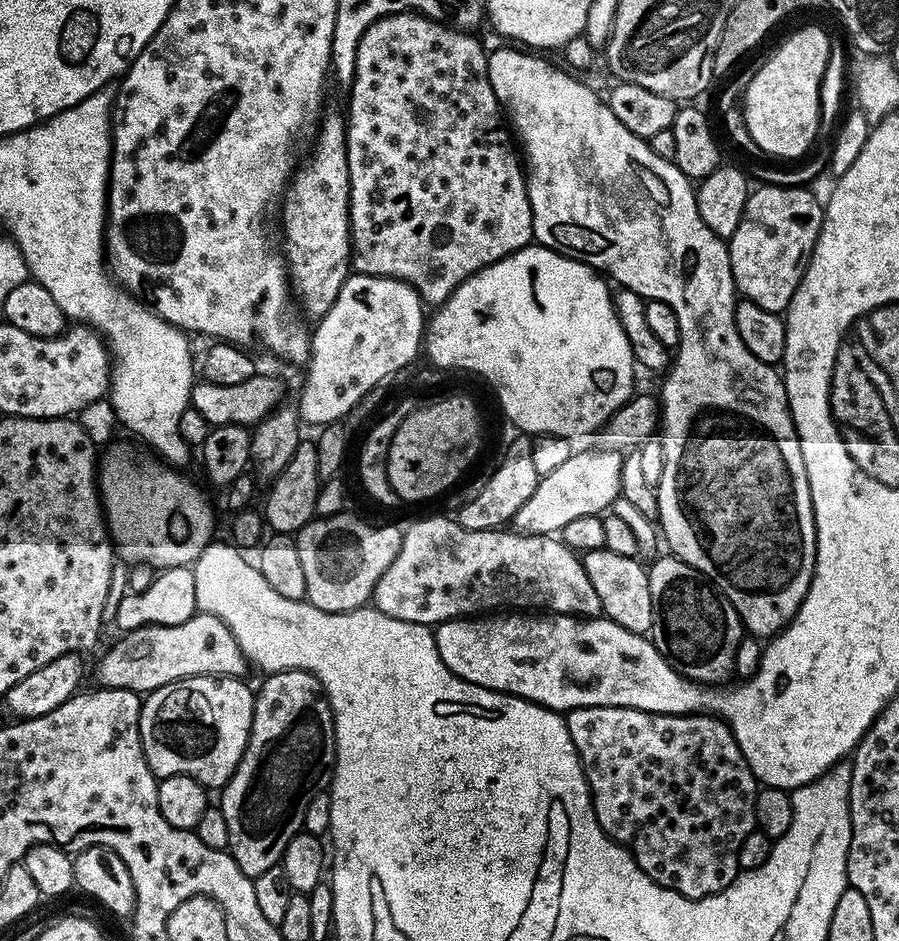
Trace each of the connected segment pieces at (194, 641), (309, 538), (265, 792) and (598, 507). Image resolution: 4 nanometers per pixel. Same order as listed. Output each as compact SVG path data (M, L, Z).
M205 612L181 625L150 625L127 633L104 657L96 668L99 687L125 688L131 692L147 694L170 682L191 676L247 677L250 662L242 654L234 634L216 616Z
M343 510L335 516L313 518L295 533L294 543L302 571L306 574L306 599L318 610L349 612L365 607L378 586L378 578L386 574L386 566L398 558L402 546L404 528L396 524L384 524L375 528Z
M290 668L274 672L255 693L256 705L252 729L244 757L236 773L228 779L222 789L224 797L218 807L226 814L226 826L230 830L227 851L241 870L253 878L266 874L266 870L277 867L284 859L284 851L296 835L304 828L306 810L319 792L332 783L336 770L336 722L324 688L309 672Z
M591 450L592 452L573 451L572 457L563 466L557 466L551 474L541 476L534 494L514 514L510 522L511 531L521 532L524 536L551 536L563 533L565 526L577 518L600 516L607 513L612 503L621 497L620 483L622 482L622 462L624 456L615 450Z

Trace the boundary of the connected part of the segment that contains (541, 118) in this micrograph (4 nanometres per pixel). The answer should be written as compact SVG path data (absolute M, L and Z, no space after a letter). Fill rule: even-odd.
M516 46L504 47L508 48L496 48L488 52L488 77L501 109L506 110L510 117L515 139L526 161L528 197L532 211L532 235L535 243L541 248L560 252L563 256L580 260L589 268L607 274L613 281L617 280L620 288L634 290L639 296L644 297L645 301L666 302L666 306L670 306L670 310L674 310L678 318L680 343L663 377L664 385L661 386L660 392L658 391L660 402L658 439L662 446L662 474L655 489L660 511L658 528L662 533L663 543L665 540L672 547L669 548L671 555L694 566L694 570L698 570L712 582L713 586L732 603L734 610L740 615L740 623L751 635L753 632L756 636L771 638L788 627L788 623L792 621L794 614L806 598L806 590L810 590L812 574L816 570L816 519L812 509L812 495L806 466L802 458L802 446L796 433L796 424L792 421L792 412L788 408L788 395L784 389L781 373L773 365L754 358L754 354L746 350L742 338L738 338L738 326L734 326L734 310L738 293L736 283L732 281L727 243L721 237L714 235L710 226L706 226L706 222L702 222L702 214L698 214L696 205L693 181L684 176L682 170L678 170L678 166L673 161L658 158L658 154L654 154L651 143L645 137L626 130L626 126L622 126L622 122L614 118L614 110L610 110L610 106L602 96L599 96L594 89L587 88L582 81L575 80L572 77L575 75L571 71L563 67L555 68L550 61L543 60L540 57L543 55L533 54Z

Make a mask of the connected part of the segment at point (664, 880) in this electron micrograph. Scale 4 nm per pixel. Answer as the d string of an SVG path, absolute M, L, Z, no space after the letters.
M573 708L567 713L568 733L580 755L584 774L592 794L592 808L596 811L596 821L604 835L615 843L624 845L636 859L636 866L641 868L655 884L680 892L689 900L700 900L704 896L713 896L724 888L729 888L741 871L740 847L742 842L757 827L756 793L758 781L746 762L734 734L719 716L707 714L689 714L671 716L665 712L643 712L637 708Z

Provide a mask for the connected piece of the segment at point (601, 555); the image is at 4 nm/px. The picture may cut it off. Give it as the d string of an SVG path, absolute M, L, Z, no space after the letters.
M602 547L593 552L585 552L582 563L590 582L594 582L594 590L598 590L598 598L603 615L626 630L641 634L651 633L652 603L650 602L650 586L645 565L639 559L614 554L610 549Z

